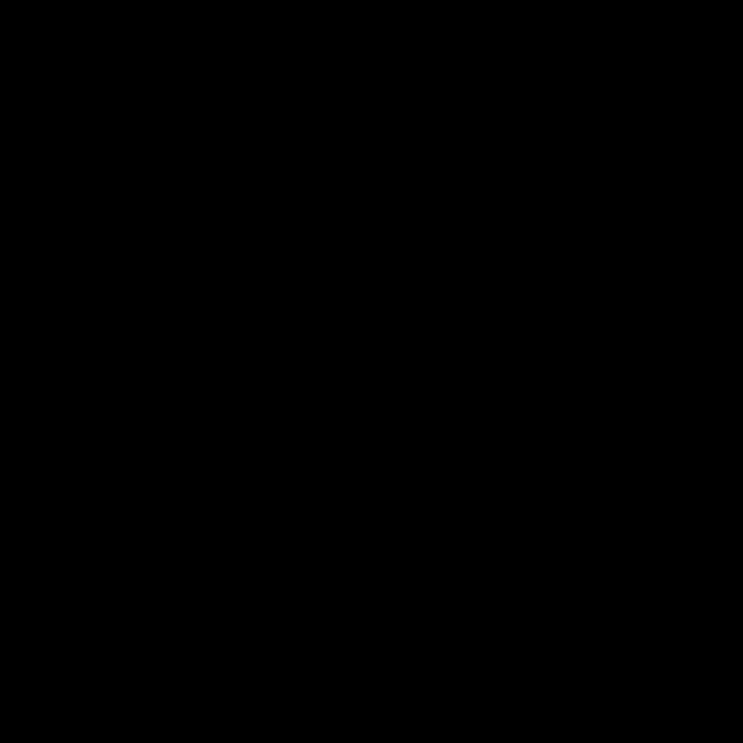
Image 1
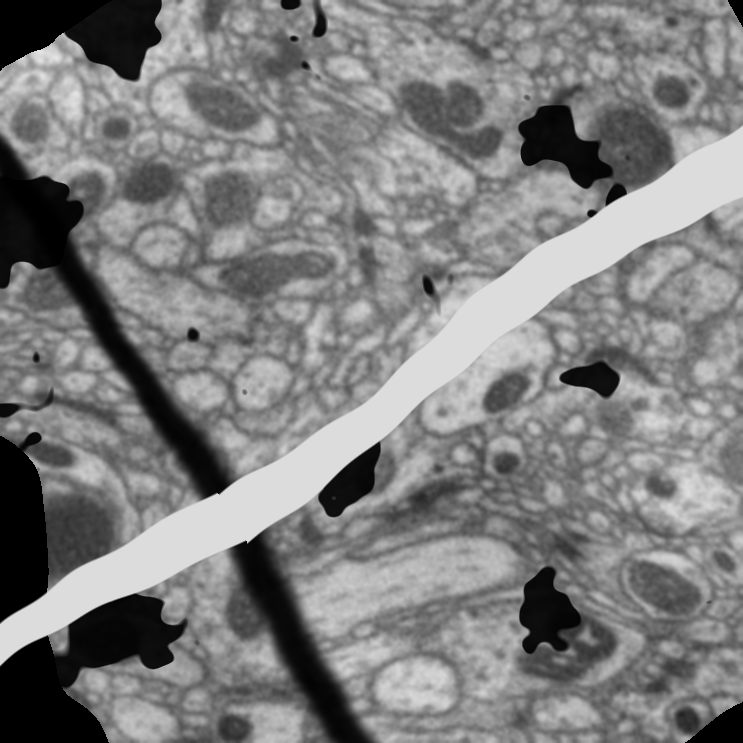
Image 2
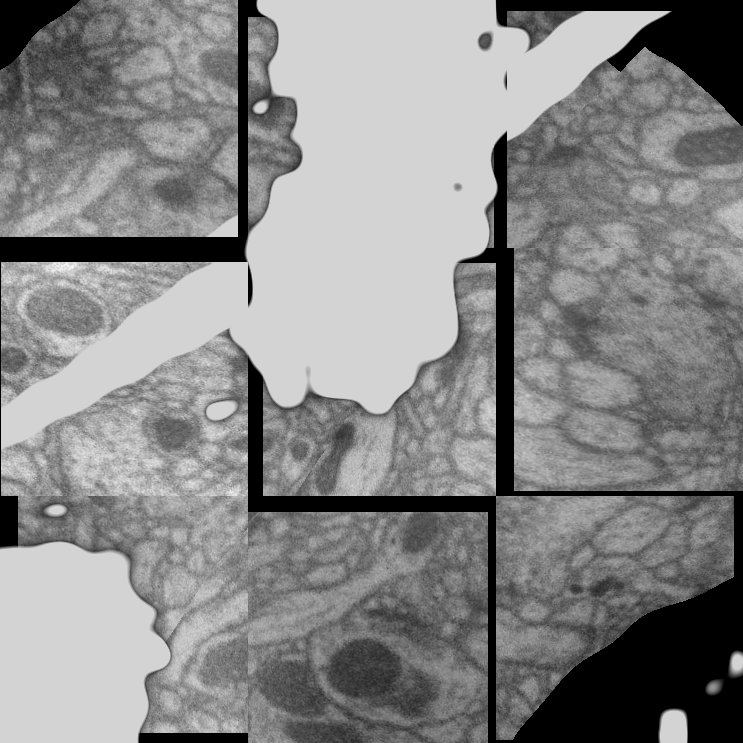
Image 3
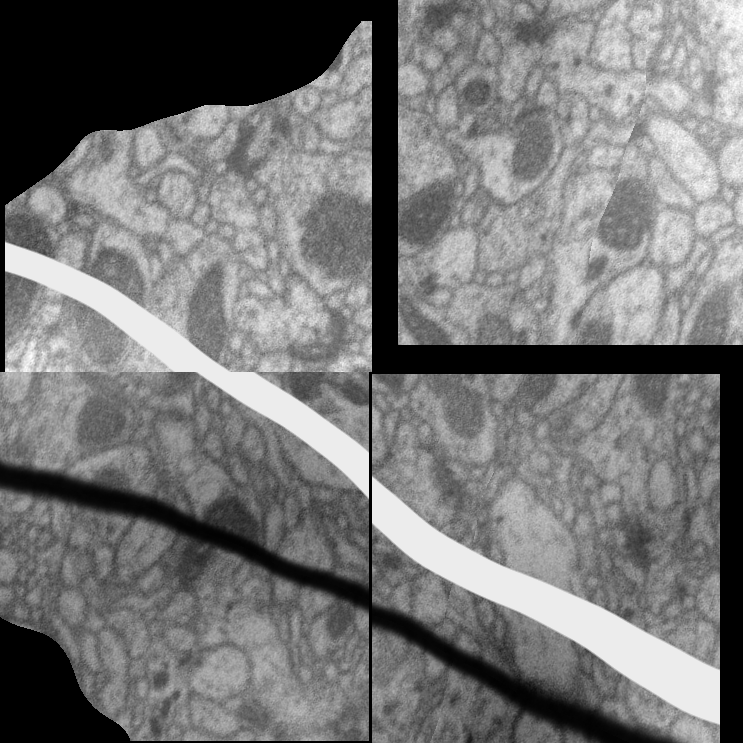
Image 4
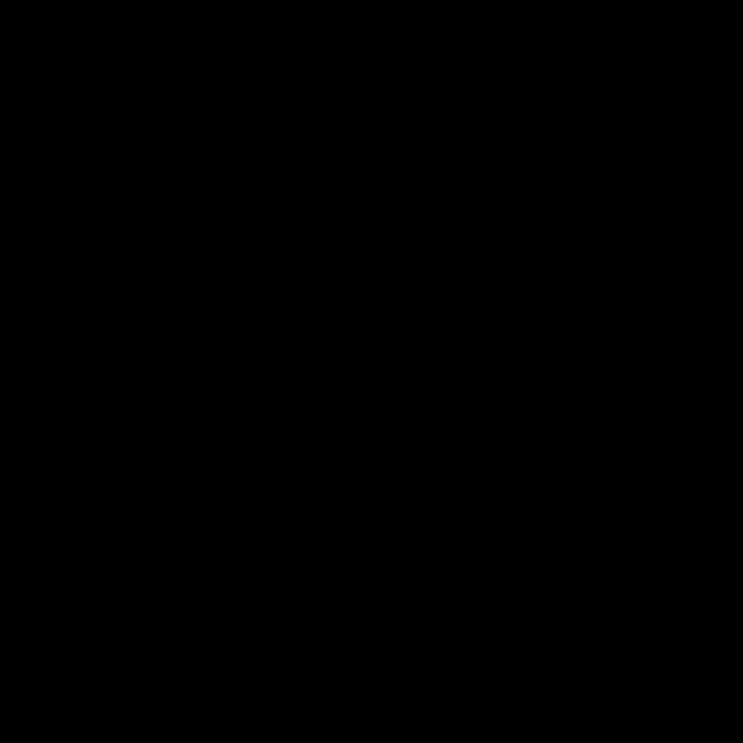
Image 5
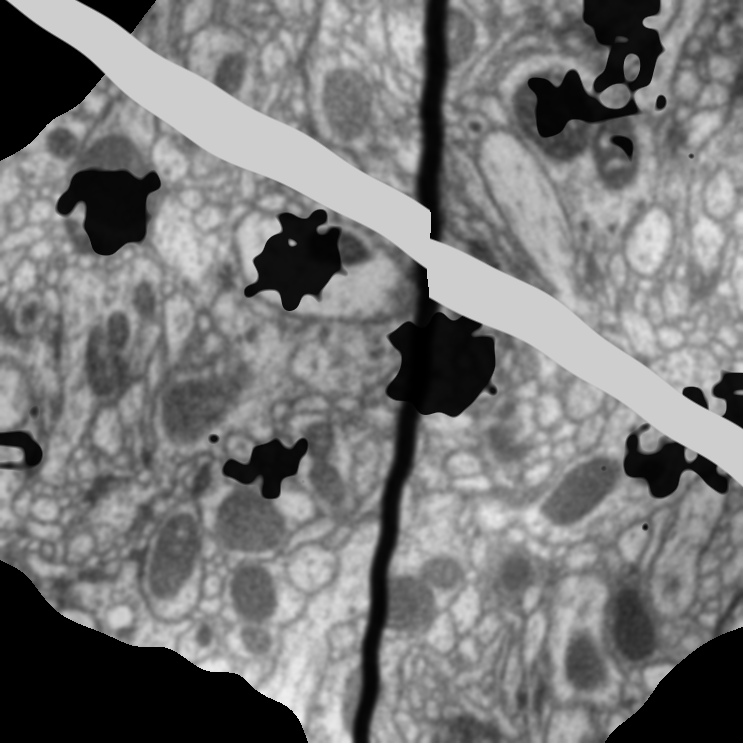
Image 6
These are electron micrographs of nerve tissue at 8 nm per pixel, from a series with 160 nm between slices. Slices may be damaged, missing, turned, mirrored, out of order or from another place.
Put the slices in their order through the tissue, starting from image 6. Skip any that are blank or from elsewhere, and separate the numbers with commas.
6, 2, 3, 4

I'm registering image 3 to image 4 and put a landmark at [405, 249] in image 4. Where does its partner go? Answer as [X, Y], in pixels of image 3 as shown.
[199, 445]

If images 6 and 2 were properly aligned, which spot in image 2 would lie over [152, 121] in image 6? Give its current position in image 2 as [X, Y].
[705, 254]

